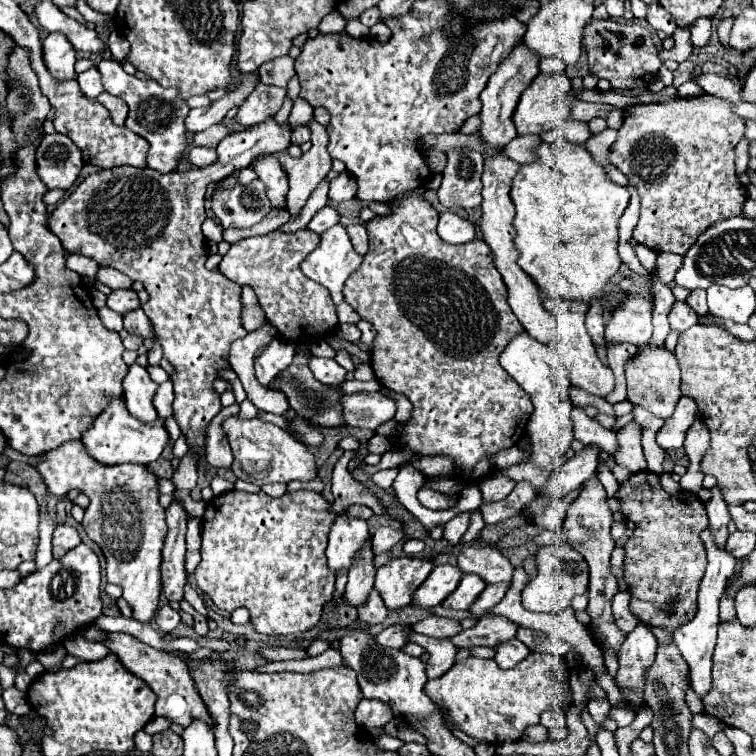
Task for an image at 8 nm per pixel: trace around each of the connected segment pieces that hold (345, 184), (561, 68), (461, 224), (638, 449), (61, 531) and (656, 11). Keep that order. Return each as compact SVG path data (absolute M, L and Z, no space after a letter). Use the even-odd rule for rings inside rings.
M344 170L340 172L332 182L330 182L330 192L328 192L328 198L336 200L336 202L342 202L342 200L352 200L358 192L358 186L356 186L356 180L354 176Z
M557 57L546 58L546 60L539 62L540 72L544 74L561 74L565 71L565 68L564 62Z
M454 212L440 214L438 236L448 244L466 244L474 240L474 226Z
M632 420L624 428L616 432L620 450L614 454L616 464L628 468L632 474L638 470L646 470L646 458L642 454L642 426Z
M66 524L58 526L58 528L54 530L54 534L52 534L52 544L54 544L54 546L62 546L62 548L66 548L66 550L76 548L80 542L82 542L82 538L80 538L80 534L76 532L76 528L66 526Z
M650 4L650 10L648 10L648 16L646 16L648 24L658 30L658 32L664 32L666 36L672 36L674 30L676 30L676 24L672 20L672 16L660 6L660 4Z

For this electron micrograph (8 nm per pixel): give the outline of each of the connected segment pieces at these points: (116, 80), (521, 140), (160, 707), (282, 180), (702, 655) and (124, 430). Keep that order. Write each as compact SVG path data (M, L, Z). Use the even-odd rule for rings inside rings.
M102 60L98 64L98 70L102 74L102 86L104 92L120 96L130 106L130 122L126 122L126 128L140 134L150 142L148 150L148 168L158 172L172 172L176 164L186 154L186 132L184 132L184 116L190 112L184 100L176 96L174 88L160 88L154 80L138 80L136 76L130 76L124 72L122 64L114 60Z
M516 136L506 144L506 156L520 164L530 164L536 160L536 148L542 144L540 136Z
M108 632L104 638L104 646L108 646L108 650L118 656L120 664L130 674L144 680L152 688L152 692L156 692L158 700L156 700L154 716L164 716L170 722L180 724L182 728L192 724L192 720L202 720L212 728L212 716L210 716L208 708L204 708L204 702L200 700L200 694L196 692L196 684L194 684L184 660L180 660L178 656L168 654L164 650L156 650L124 632Z
M272 154L258 156L252 164L258 178L266 184L266 194L272 202L272 208L286 210L286 198L288 198L288 176L282 170L280 162Z
M708 526L706 530L700 532L700 538L704 542L706 548L706 556L708 556L708 568L706 574L702 578L700 584L700 592L698 592L698 612L692 618L692 622L682 624L680 628L676 628L676 632L672 634L674 644L678 646L682 658L686 660L688 668L690 668L690 676L692 676L692 688L696 690L698 696L704 696L708 692L710 686L710 668L712 668L712 652L714 652L714 644L716 644L716 628L718 628L718 604L720 604L720 596L724 592L724 584L726 580L734 574L734 566L736 566L736 558L732 554L728 554L726 550L716 546L716 538L712 534L712 528Z
M112 400L108 408L94 420L92 428L84 434L82 444L86 446L86 452L104 466L116 466L116 464L150 464L154 462L164 446L168 444L168 432L164 428L164 420L160 424L140 424L140 420L132 418L126 410L122 400Z

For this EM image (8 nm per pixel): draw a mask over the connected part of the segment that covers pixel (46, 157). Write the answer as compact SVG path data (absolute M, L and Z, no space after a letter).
M46 134L36 150L36 162L38 162L38 172L40 178L44 180L44 184L48 184L48 188L64 188L68 190L82 166L82 152L80 148L64 134Z

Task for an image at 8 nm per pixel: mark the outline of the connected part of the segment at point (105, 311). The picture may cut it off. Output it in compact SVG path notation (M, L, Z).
M102 308L102 310L98 310L98 314L100 314L100 320L102 320L104 328L108 328L112 332L120 332L124 328L122 326L122 316L116 314L116 312L112 312L110 308Z

